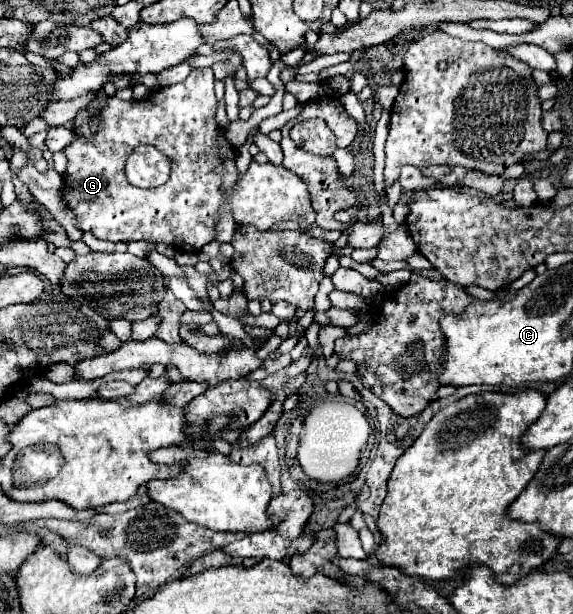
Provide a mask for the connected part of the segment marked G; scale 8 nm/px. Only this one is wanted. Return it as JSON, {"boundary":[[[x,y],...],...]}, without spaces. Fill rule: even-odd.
{"boundary":[[[203,67],[193,69],[189,77],[181,83],[151,91],[149,97],[141,101],[121,101],[117,97],[111,97],[99,113],[99,123],[93,135],[89,139],[79,135],[65,147],[65,155],[69,161],[65,171],[65,201],[77,213],[79,229],[91,231],[97,239],[149,241],[155,245],[165,243],[175,245],[187,253],[197,253],[205,243],[211,243],[215,239],[219,209],[223,203],[231,207],[237,227],[253,225],[265,231],[275,223],[281,223],[289,217],[297,219],[299,215],[305,215],[309,223],[315,223],[315,213],[311,209],[307,187],[295,173],[283,167],[275,167],[271,163],[259,165],[255,161],[251,161],[245,173],[237,169],[237,151],[225,139],[223,131],[215,121],[217,99],[213,93],[213,81],[215,77],[211,67]],[[139,143],[155,145],[161,153],[165,153],[171,159],[171,177],[165,185],[141,189],[125,179],[125,151],[133,151]]]}

